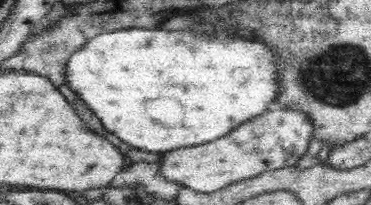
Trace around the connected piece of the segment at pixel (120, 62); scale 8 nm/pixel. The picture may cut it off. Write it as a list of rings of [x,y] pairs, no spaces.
[[[142,28],[122,29],[114,32],[106,32],[99,36],[88,39],[81,49],[78,49],[66,62],[66,81],[69,82],[70,89],[78,92],[80,98],[86,102],[86,106],[102,120],[104,128],[114,132],[122,142],[134,146],[134,149],[148,150],[165,154],[178,148],[188,148],[188,146],[198,146],[204,142],[212,142],[226,134],[230,134],[234,128],[242,126],[244,122],[264,114],[270,104],[278,98],[280,86],[278,86],[278,68],[276,68],[276,58],[274,52],[266,46],[238,46],[234,44],[234,36],[230,34],[204,34],[204,32],[192,32],[192,30],[142,30]]]

